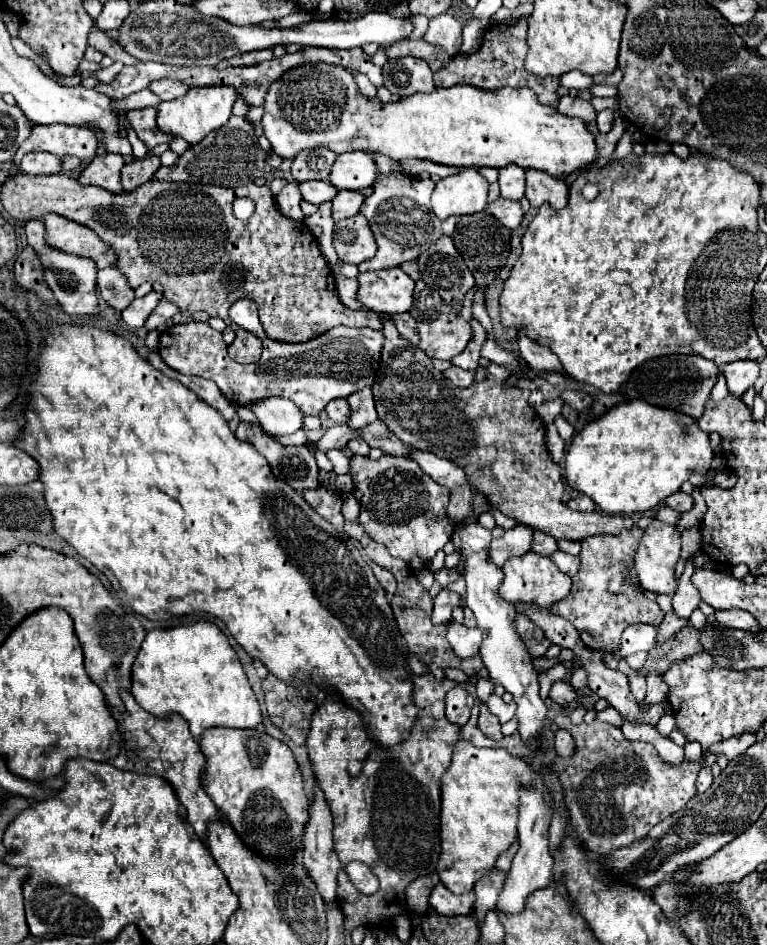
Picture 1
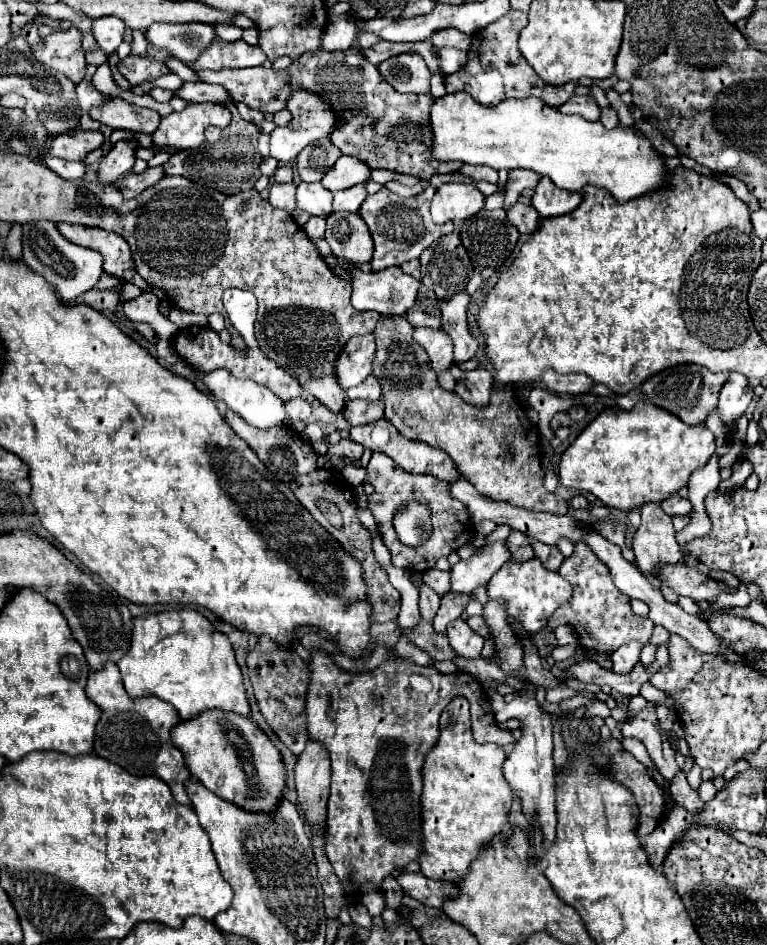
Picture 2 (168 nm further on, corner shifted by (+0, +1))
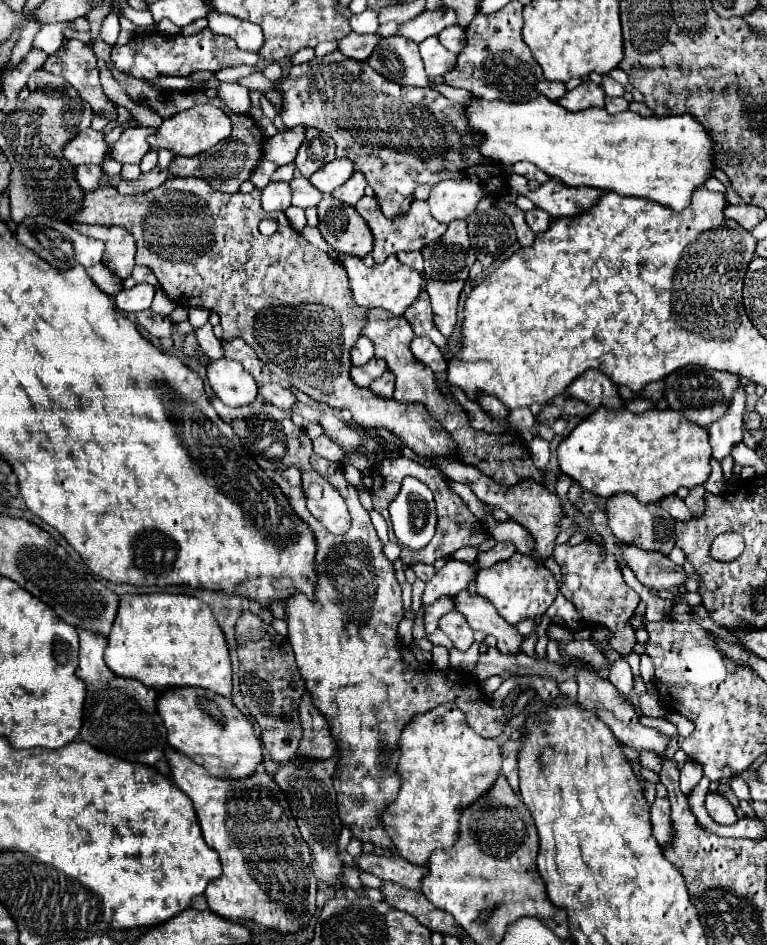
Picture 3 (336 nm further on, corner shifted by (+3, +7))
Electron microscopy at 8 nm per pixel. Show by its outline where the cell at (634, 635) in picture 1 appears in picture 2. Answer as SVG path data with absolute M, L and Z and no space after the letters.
M625 644L623 648L615 650L611 654L611 660L613 660L613 670L617 674L629 674L633 670L633 666L639 662L639 652L641 652L643 644Z

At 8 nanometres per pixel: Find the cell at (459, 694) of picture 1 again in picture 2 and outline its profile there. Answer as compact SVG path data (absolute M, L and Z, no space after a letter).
M457 696L447 704L439 718L439 738L427 752L423 764L421 794L421 874L431 880L455 882L467 874L467 868L479 850L509 826L513 792L503 776L505 750L497 744L477 744L469 726L469 702Z

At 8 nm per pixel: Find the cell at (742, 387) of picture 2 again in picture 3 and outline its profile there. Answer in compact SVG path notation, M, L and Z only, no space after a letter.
M738 386L736 394L732 394L732 402L728 402L728 410L724 412L724 416L712 422L712 426L708 426L712 456L716 460L728 456L730 448L742 440L744 408L746 408L746 392L744 386Z

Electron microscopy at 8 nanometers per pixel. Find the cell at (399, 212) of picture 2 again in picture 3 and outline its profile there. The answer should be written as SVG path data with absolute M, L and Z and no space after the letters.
M364 196L360 198L360 202L356 204L356 212L366 220L366 224L370 226L372 234L374 234L374 250L372 250L372 258L376 264L382 264L388 256L392 254L398 254L398 252L412 252L412 250L422 250L426 244L434 242L436 238L440 238L446 230L446 224L440 224L432 218L430 210L428 210L428 204L422 202L422 200L412 200L410 204L410 210L408 214L402 214L402 216L396 216L392 220L384 218L382 210L380 210L380 204L376 202L374 196Z

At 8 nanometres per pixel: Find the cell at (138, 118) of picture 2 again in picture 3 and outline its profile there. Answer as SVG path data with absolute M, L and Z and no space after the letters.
M68 40L62 52L48 56L48 60L44 62L44 70L66 78L76 88L76 92L92 106L94 116L100 116L108 122L118 120L116 104L102 92L96 56L84 42Z

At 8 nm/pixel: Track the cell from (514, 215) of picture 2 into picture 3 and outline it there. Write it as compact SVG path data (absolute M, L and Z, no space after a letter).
M534 208L534 210L530 210L530 212L526 212L526 224L530 226L530 230L532 232L544 232L544 230L548 230L548 224L550 224L550 216L544 212L544 210L540 210L540 208Z

